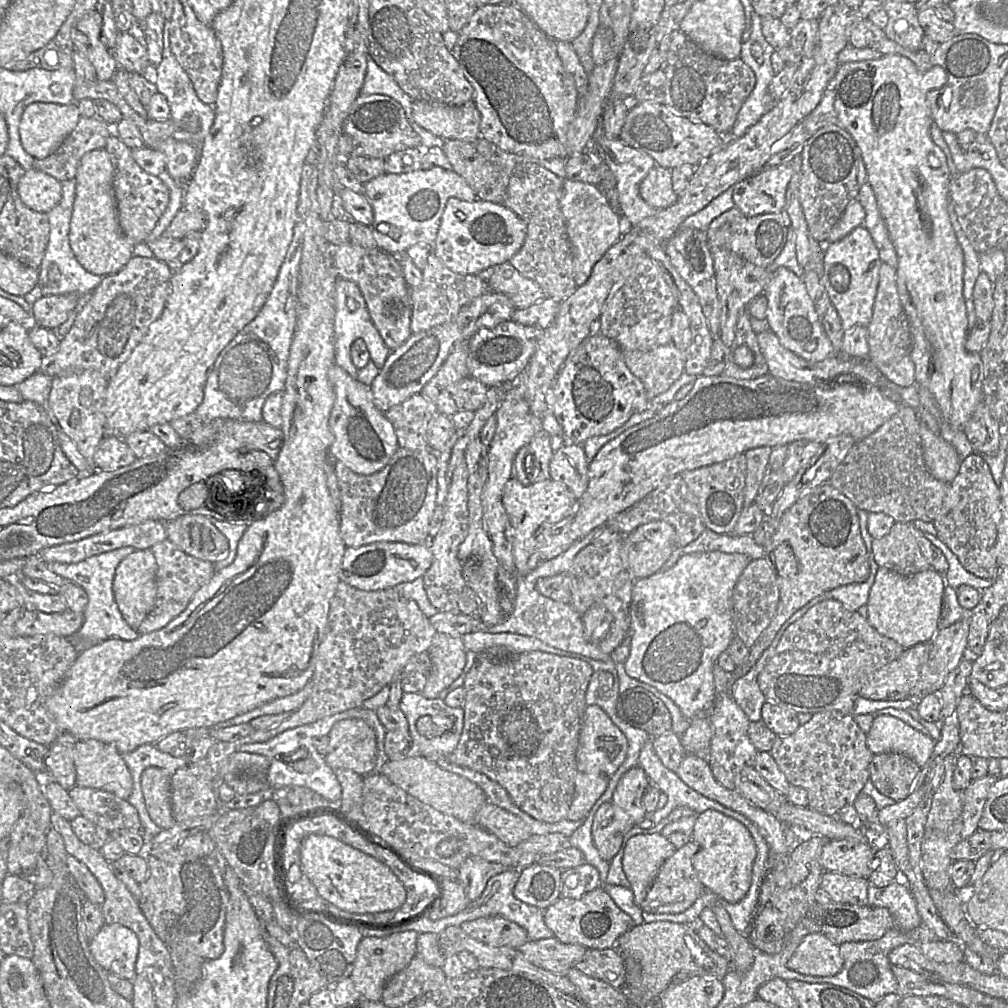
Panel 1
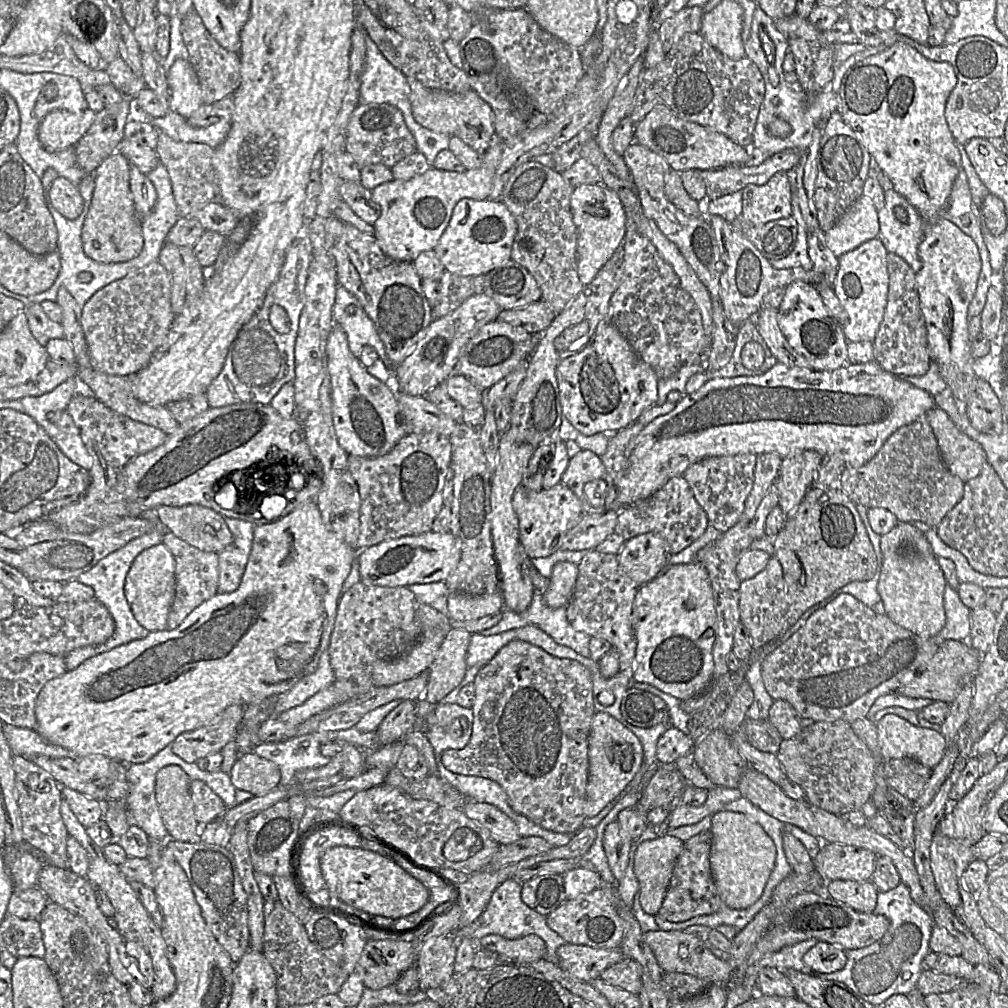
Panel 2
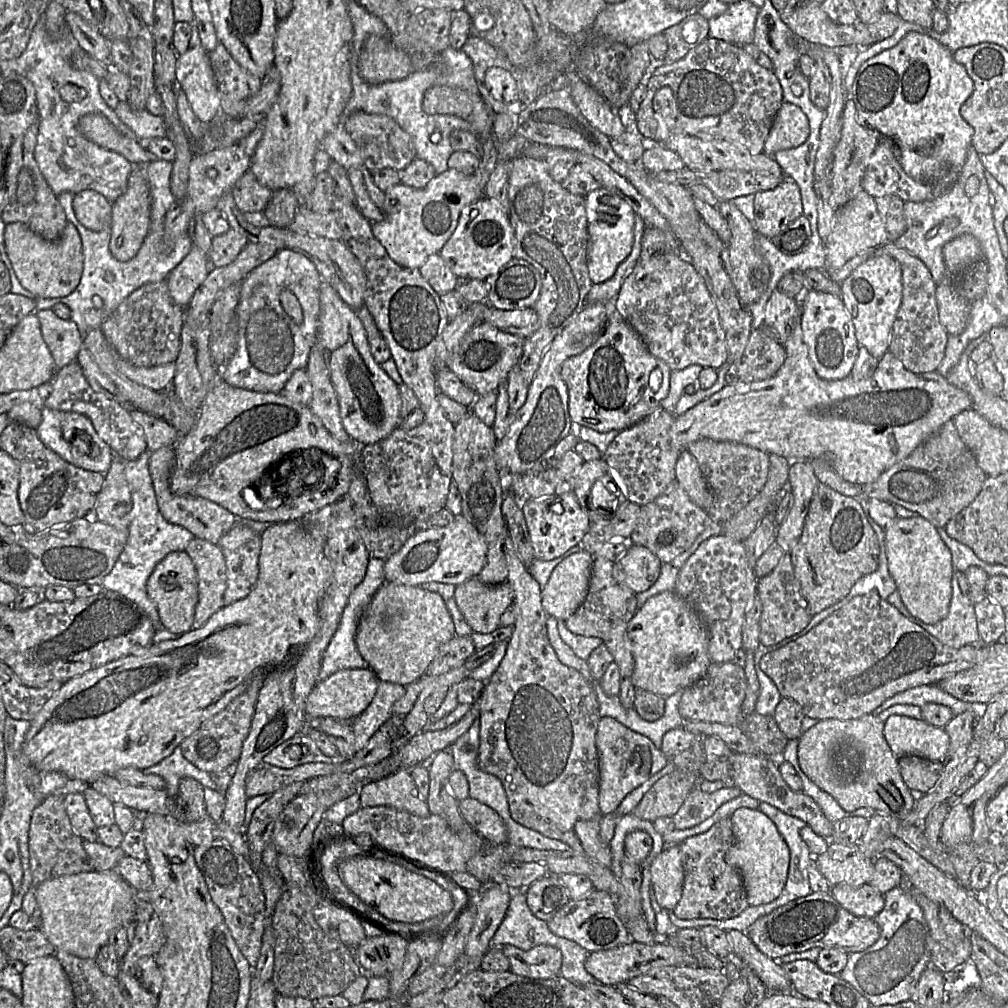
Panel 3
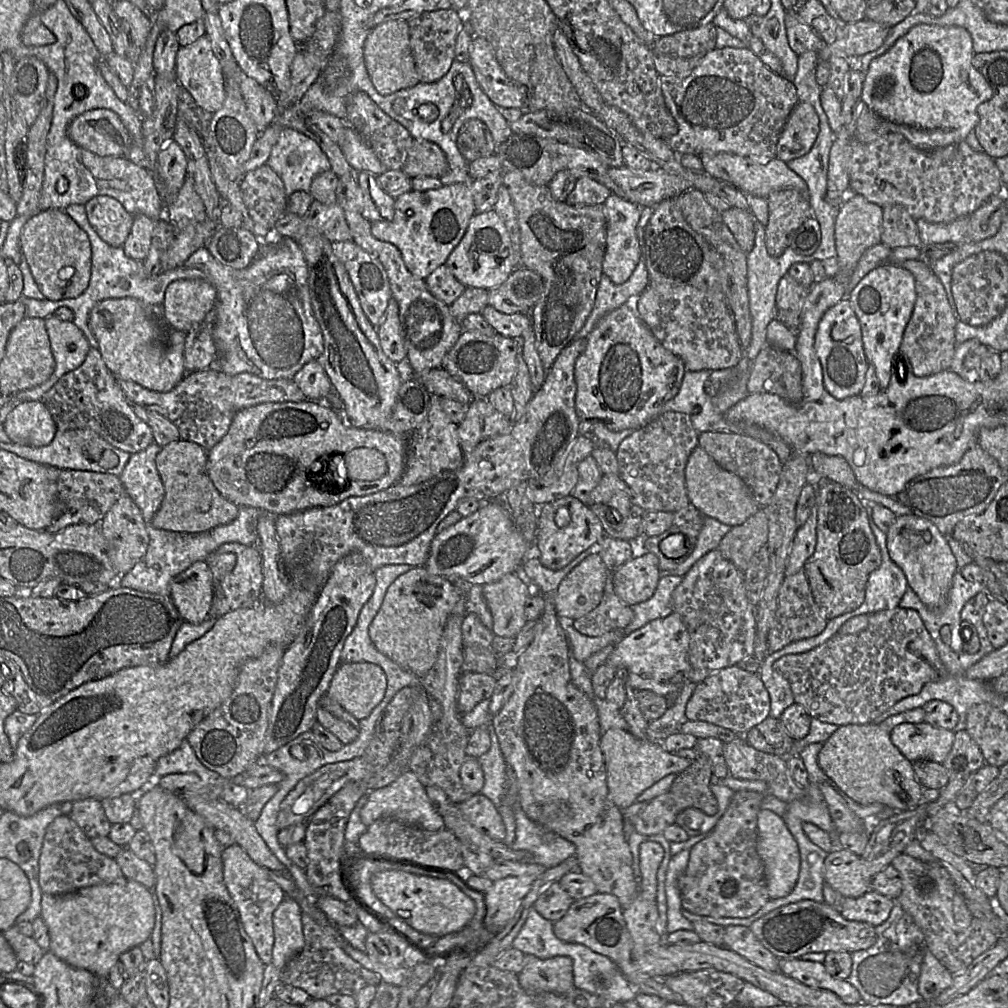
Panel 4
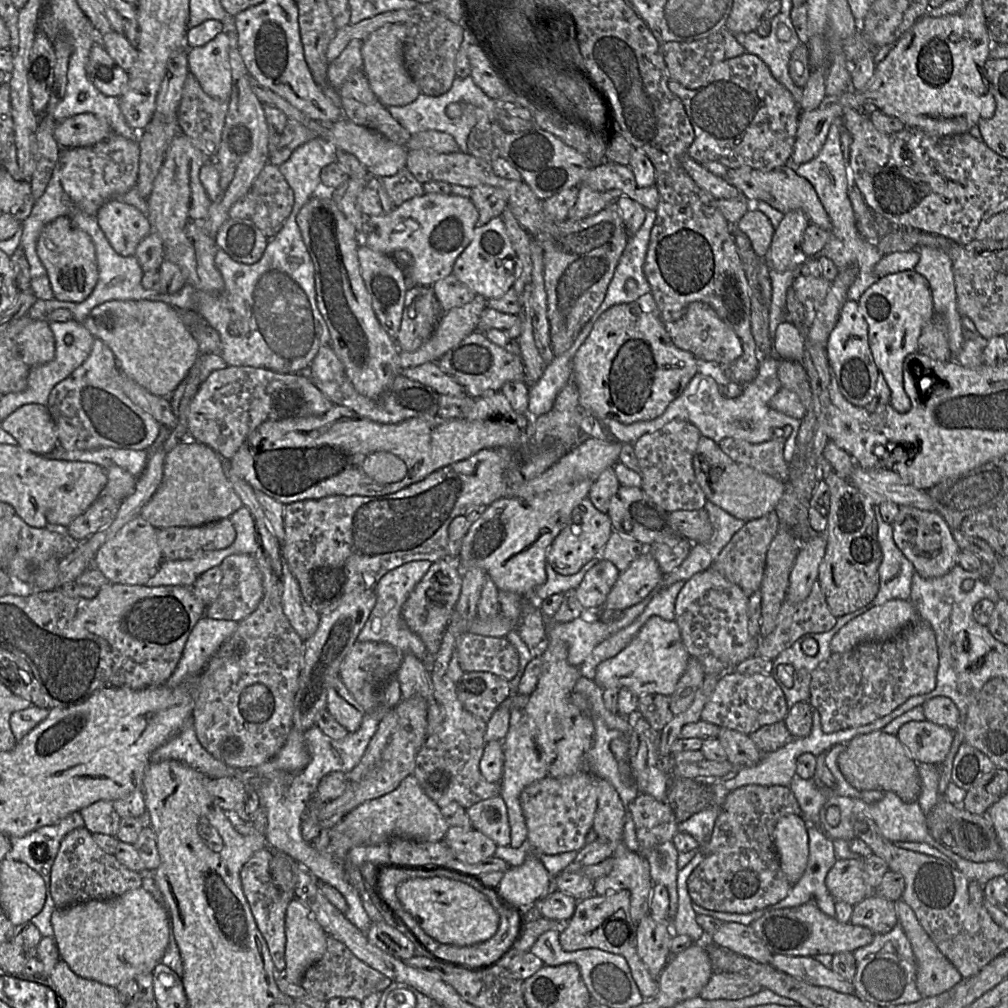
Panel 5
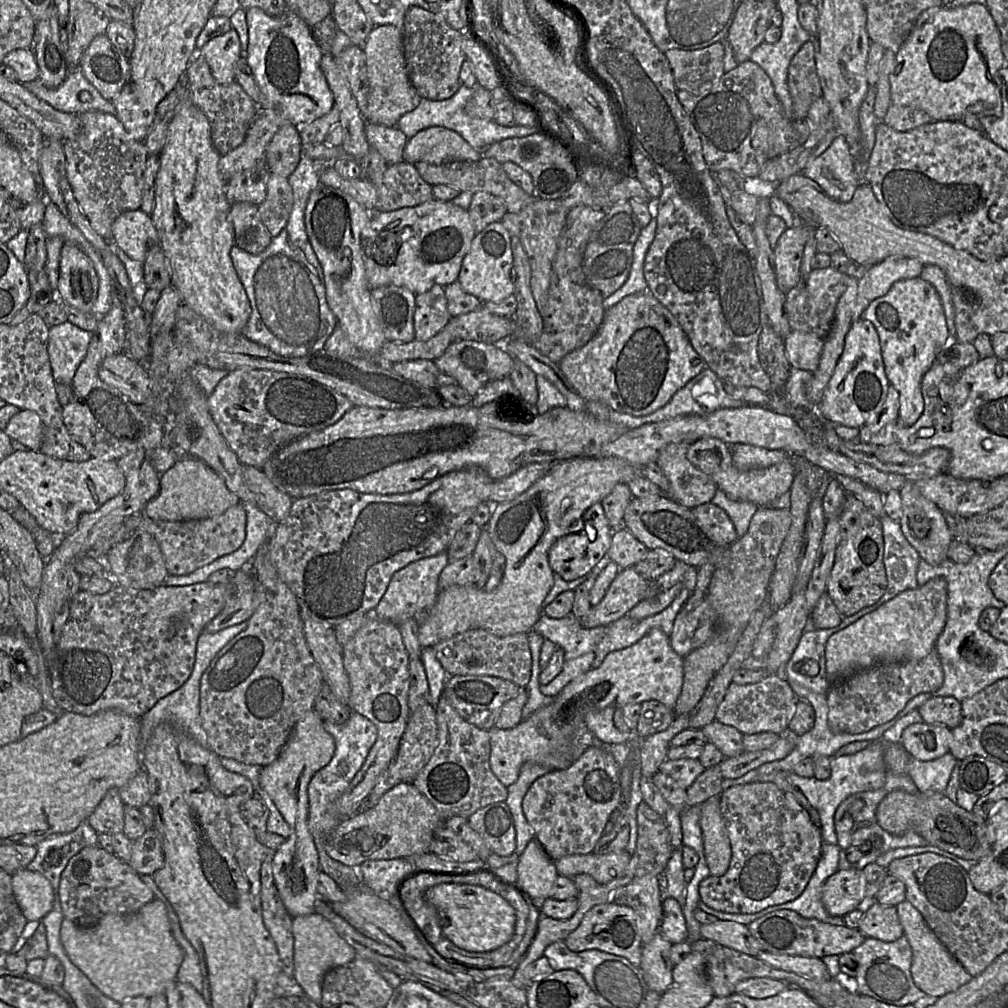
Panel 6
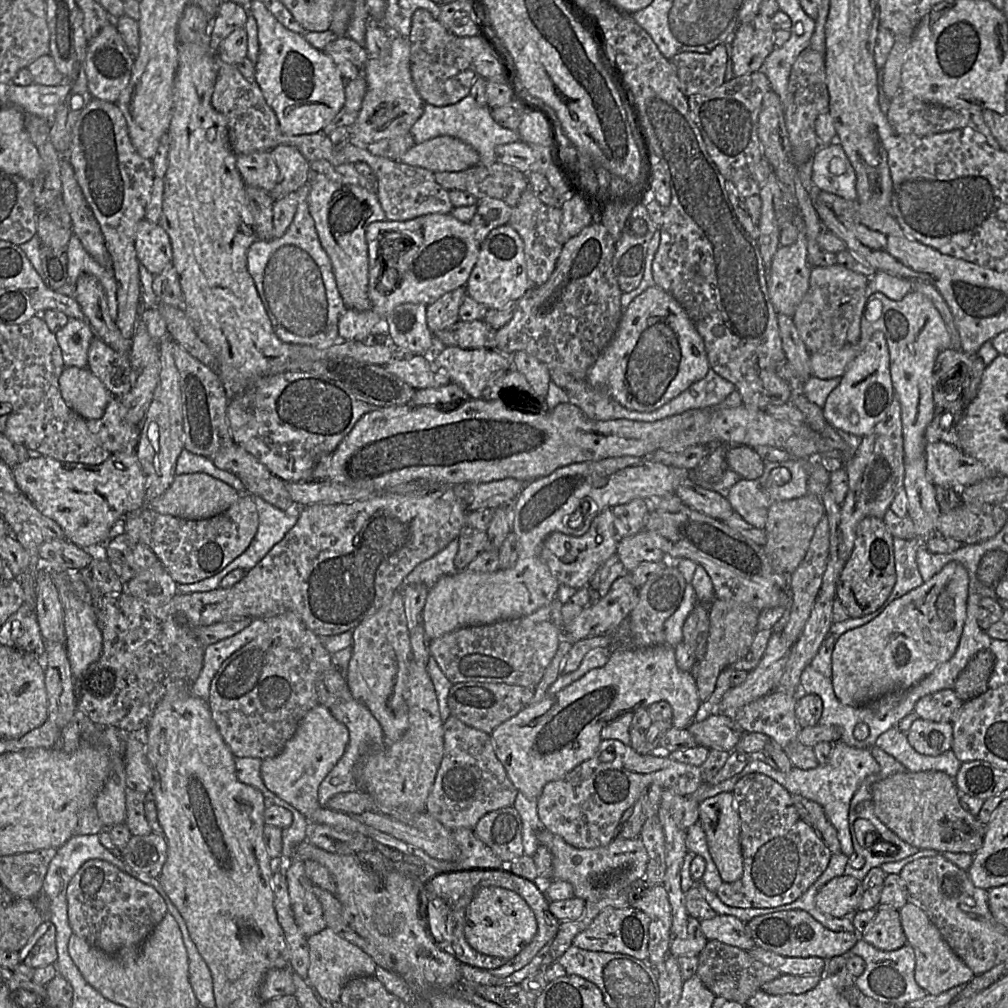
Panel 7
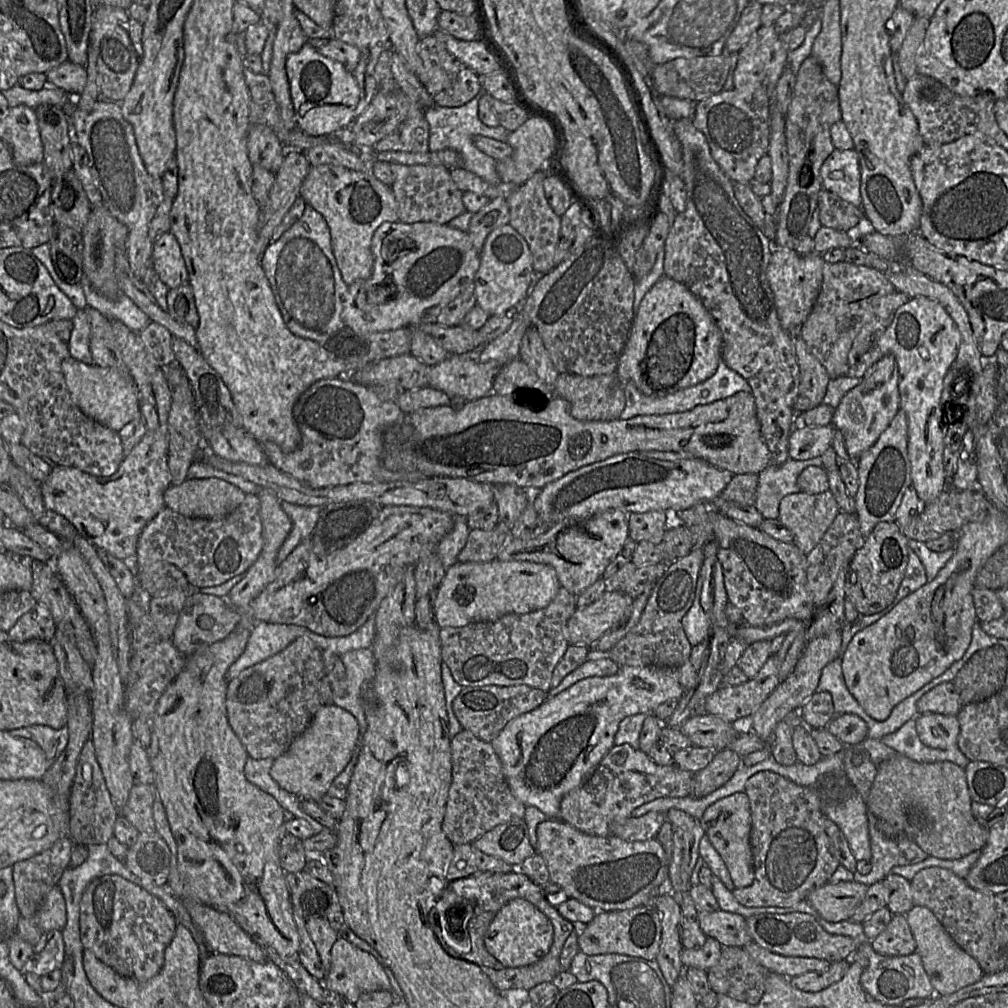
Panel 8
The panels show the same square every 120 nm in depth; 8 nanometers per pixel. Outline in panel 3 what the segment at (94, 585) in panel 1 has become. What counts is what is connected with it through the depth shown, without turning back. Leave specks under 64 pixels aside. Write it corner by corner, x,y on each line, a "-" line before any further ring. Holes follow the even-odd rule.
146,450
137,459
125,461
124,475
130,489
133,505
131,523
124,549
112,571
104,578
101,585
103,590
118,592
135,602
149,614
157,625
157,629
163,630
156,605
147,594
147,581
160,561
171,552
185,551
189,542
195,537
190,531
170,524
162,517
149,472
150,455
151,453

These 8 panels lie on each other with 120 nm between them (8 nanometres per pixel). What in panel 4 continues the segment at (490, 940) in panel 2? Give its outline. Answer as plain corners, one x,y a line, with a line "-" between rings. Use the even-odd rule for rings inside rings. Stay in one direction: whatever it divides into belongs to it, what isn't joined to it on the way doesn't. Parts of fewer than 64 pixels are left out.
525,954
525,965
518,974
520,986
530,994
567,993
575,988
573,961
568,956
540,959

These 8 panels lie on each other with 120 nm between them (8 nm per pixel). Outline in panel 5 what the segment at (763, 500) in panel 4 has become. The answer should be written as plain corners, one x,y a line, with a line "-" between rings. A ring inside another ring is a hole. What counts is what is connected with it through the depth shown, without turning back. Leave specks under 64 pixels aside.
727,437
718,442
721,450
737,463
766,473
777,480
786,481
789,465
783,458
785,437
763,443

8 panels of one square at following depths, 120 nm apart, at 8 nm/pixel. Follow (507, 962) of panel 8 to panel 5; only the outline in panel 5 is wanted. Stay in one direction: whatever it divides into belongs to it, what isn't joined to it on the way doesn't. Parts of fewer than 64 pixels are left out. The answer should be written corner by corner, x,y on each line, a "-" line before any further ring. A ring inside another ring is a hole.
439,875
409,878
396,890
402,907
432,938
442,944
469,946
490,939
497,931
500,916
487,897
468,883

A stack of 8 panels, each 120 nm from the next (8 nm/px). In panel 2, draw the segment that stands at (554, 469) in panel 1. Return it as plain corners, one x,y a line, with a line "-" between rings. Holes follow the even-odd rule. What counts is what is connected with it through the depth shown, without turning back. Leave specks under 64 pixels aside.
582,449
570,457
567,469
562,475
561,483
568,486
580,500
582,508
588,514
602,514
605,510
596,510
584,492
585,485
594,480
604,480
608,484
605,509
611,508
616,497
616,487
601,457
590,450

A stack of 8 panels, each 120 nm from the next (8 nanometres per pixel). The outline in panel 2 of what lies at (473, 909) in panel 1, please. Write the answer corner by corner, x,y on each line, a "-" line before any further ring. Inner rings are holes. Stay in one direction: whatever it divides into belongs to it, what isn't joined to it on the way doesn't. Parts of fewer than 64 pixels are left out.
510,878
501,883
493,892
491,899
482,914
471,924
459,927
449,935
458,939
458,944
465,937
479,940
489,934
497,934
507,939
517,939
527,935
537,935
546,944
544,958
556,964
557,949
566,941
546,923
546,916
528,907
521,898
522,885

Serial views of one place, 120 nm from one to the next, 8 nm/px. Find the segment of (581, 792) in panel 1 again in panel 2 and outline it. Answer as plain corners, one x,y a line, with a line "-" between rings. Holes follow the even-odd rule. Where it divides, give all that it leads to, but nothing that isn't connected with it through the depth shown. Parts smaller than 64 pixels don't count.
596,712
591,725
588,740
589,777
586,790
584,813
586,817
598,815
611,801
617,801
620,793
631,782
643,763
643,746
637,736
618,720
605,712

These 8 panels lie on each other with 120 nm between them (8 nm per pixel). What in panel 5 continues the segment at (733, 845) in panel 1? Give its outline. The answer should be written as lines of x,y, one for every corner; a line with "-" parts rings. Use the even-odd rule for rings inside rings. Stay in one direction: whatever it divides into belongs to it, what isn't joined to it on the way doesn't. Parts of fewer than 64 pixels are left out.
793,814
782,816
774,829
773,840
781,870
788,882
795,885
805,871
809,856
805,820

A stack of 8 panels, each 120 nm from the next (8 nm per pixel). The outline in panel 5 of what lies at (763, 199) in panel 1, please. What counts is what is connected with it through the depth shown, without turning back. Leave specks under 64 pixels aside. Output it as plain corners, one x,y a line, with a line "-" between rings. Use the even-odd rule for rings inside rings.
800,210
784,214
780,224
775,228
767,261
776,271
789,268
793,256
801,249
803,234
810,224
808,217

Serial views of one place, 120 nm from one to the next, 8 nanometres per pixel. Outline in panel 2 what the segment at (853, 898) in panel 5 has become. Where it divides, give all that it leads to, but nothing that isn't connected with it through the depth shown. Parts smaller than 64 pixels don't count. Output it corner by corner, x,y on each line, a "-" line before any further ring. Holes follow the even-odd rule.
823,843
818,852
811,854
813,854
815,870
826,881
847,880
862,882
871,880
877,859
877,855
868,849
840,843

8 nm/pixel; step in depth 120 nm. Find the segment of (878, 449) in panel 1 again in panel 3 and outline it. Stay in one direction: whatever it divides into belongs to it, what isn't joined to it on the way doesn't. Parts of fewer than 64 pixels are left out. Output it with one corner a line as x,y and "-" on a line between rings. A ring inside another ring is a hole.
951,420
922,442
908,457
861,489
862,496
866,499
878,499
903,506
935,527
944,529
951,518
974,501
987,478

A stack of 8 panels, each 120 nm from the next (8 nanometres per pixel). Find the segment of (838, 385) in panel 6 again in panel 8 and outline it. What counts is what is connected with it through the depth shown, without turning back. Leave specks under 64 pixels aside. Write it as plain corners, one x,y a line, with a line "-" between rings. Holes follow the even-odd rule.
886,354
867,369
860,384
848,391
835,408
832,425
844,435
852,460
874,445
901,408
898,382
897,362
892,354

